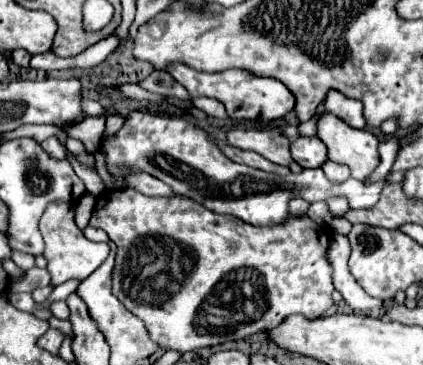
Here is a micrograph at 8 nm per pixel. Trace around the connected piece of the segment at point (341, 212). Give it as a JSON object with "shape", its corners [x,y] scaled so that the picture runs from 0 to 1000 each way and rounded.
{"shape":[[[785,540],[785,545],[771,545],[771,562],[780,567],[780,578],[785,578],[785,589],[790,595],[813,595],[818,589],[818,578],[827,573],[823,567],[823,545],[813,545],[813,540]]]}

